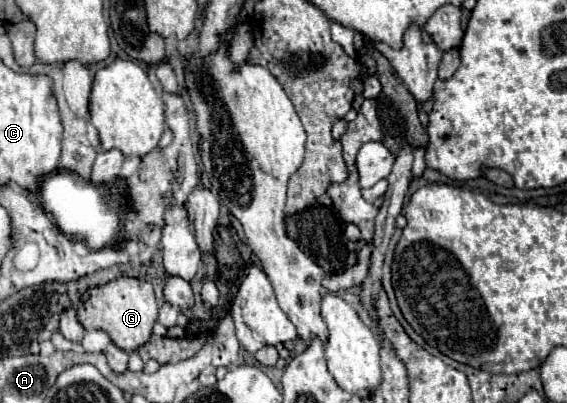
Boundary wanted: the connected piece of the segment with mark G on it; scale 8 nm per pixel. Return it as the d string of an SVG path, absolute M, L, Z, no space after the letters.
M121 277L121 279L115 279L113 283L107 283L103 287L95 287L93 291L89 291L89 297L81 303L77 319L87 331L101 329L109 335L109 339L119 349L131 353L149 341L151 329L157 321L157 311L159 311L159 305L155 301L155 291L149 281Z

